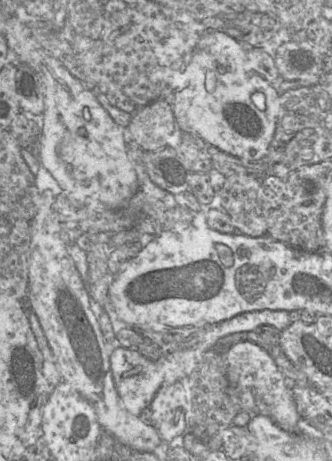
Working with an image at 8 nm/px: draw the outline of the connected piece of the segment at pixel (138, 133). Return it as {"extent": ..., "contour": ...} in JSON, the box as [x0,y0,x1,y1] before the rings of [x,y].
{"extent":[126,99,181,151],"contour":[[[157,99],[132,114],[126,131],[144,151],[179,146],[181,131],[177,127],[172,105],[162,99]]]}

